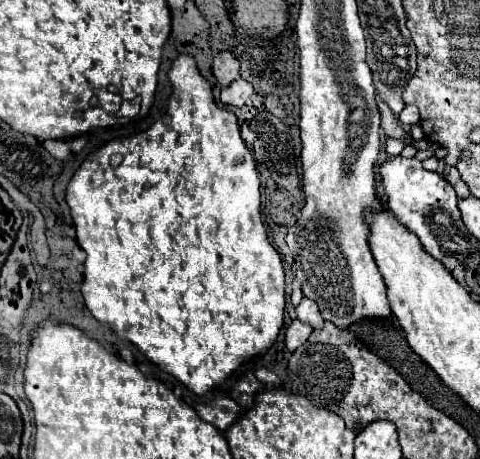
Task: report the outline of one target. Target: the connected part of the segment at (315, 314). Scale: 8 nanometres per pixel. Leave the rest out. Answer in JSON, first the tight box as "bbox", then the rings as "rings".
{"bbox":[295,298,325,328],"rings":[[[303,298],[301,304],[295,306],[295,314],[297,314],[297,318],[299,318],[301,322],[305,322],[305,324],[309,324],[309,326],[313,326],[313,328],[323,328],[323,322],[325,322],[325,320],[323,320],[323,316],[321,316],[319,306],[317,306],[315,300]]]}

